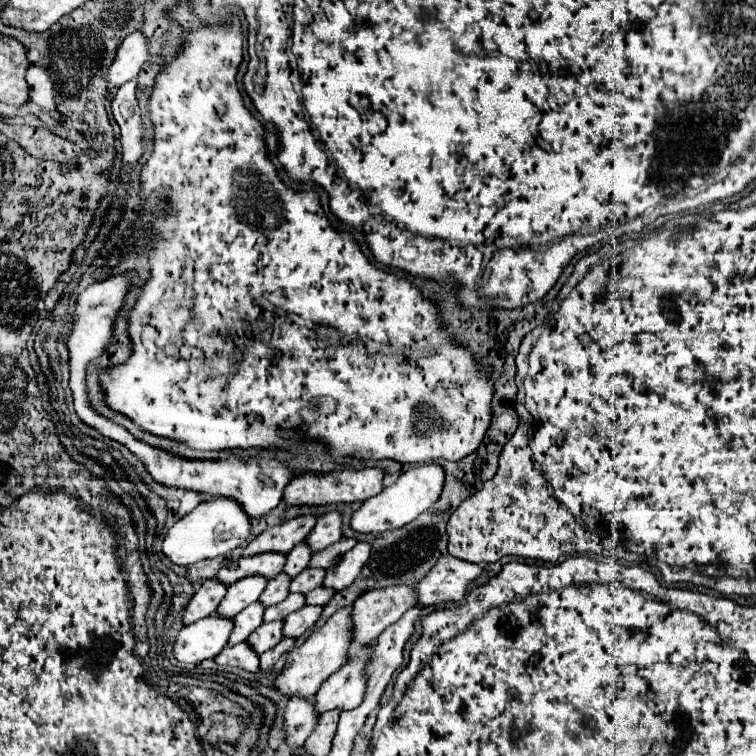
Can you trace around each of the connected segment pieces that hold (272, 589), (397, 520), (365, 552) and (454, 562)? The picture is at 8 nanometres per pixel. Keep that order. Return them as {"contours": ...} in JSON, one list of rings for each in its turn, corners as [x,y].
{"contours":[[[[280,572],[280,576],[268,580],[268,586],[266,586],[266,590],[262,592],[260,602],[262,602],[264,606],[272,606],[272,604],[282,602],[282,600],[290,594],[290,582],[292,582],[292,578],[290,578],[286,572]]],[[[430,462],[430,464],[422,464],[416,468],[410,468],[408,472],[404,472],[392,486],[384,488],[378,496],[368,498],[352,516],[350,526],[356,532],[372,532],[372,534],[380,534],[386,530],[394,530],[394,528],[402,528],[404,524],[416,520],[422,512],[426,512],[442,494],[444,488],[444,480],[446,480],[446,472],[442,466]]],[[[358,542],[350,552],[346,552],[342,556],[342,560],[338,564],[334,564],[332,568],[326,570],[324,586],[334,588],[334,590],[348,588],[360,574],[362,566],[366,564],[366,560],[370,556],[370,548],[372,546],[368,542]]],[[[442,556],[434,568],[416,584],[416,590],[418,590],[418,604],[424,604],[424,606],[430,606],[430,604],[444,604],[444,602],[462,602],[462,598],[466,596],[468,592],[468,586],[472,582],[476,582],[476,578],[482,574],[482,566],[480,564],[472,564],[472,562],[464,562],[464,560],[458,560],[454,556]]]]}

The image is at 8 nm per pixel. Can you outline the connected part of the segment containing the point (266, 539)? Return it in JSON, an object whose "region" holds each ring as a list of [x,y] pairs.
{"region":[[[302,514],[292,520],[286,520],[278,526],[272,526],[258,534],[242,552],[242,556],[252,556],[260,552],[290,552],[296,544],[304,542],[304,536],[312,532],[316,526],[316,516],[314,514]]]}

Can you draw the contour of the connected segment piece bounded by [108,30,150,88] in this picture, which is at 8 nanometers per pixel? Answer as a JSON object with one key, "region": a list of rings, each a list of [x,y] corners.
{"region":[[[134,32],[130,36],[124,38],[124,42],[120,44],[118,52],[116,52],[116,60],[110,66],[110,74],[108,74],[108,84],[112,88],[122,86],[124,82],[132,80],[134,76],[138,76],[138,70],[150,60],[150,46],[148,46],[148,38],[144,32]]]}

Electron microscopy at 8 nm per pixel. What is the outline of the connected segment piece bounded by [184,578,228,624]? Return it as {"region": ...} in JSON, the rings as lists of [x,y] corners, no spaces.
{"region":[[[218,578],[204,580],[184,610],[184,624],[192,624],[200,618],[214,614],[218,604],[222,602],[226,590],[228,590],[228,586],[224,582],[220,582]]]}

